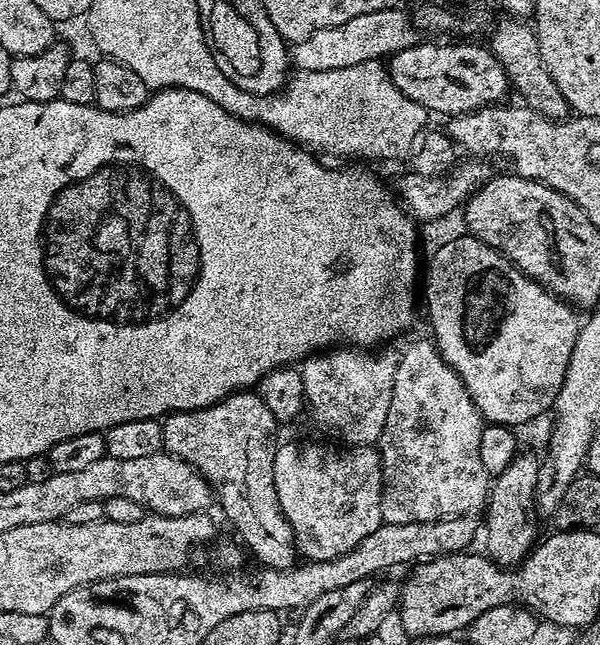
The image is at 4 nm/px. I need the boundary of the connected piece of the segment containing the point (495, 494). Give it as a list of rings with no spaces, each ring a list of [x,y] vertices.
[[[517,455],[516,460],[510,462],[510,466],[506,466],[506,470],[502,470],[500,476],[495,477],[486,501],[486,509],[488,508],[488,549],[486,552],[500,566],[516,563],[519,565],[532,551],[538,540],[538,535],[536,536],[536,495],[538,495],[536,483],[540,477],[541,461],[524,455]]]

